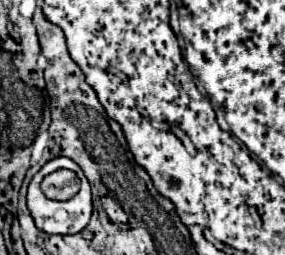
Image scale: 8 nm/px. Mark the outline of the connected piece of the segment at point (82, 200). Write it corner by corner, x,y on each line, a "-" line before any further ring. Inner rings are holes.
56,157
56,159
48,161
48,163
34,175
34,179
32,179
30,187
28,187
28,209
30,209
32,219
34,219
34,223
36,223
36,227
38,227
40,231
44,231
44,233
56,233
56,235
76,235
76,233
80,233
80,231
88,225
90,215
92,215
90,183
88,183
88,179
84,177
82,169
80,169
72,159
68,159
68,157
-
60,167
72,169
72,171
78,175
78,179
82,181
80,193
74,195
70,201
52,201
52,199
48,199
48,197
42,193
42,189
40,189
40,183
42,183
42,179
50,173
50,169
60,169

